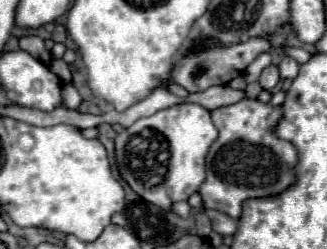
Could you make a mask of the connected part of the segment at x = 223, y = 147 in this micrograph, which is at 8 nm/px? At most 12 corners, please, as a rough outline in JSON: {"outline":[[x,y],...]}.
{"outline":[[281,105],[211,111],[219,137],[199,189],[239,219],[247,199],[297,183]]}

